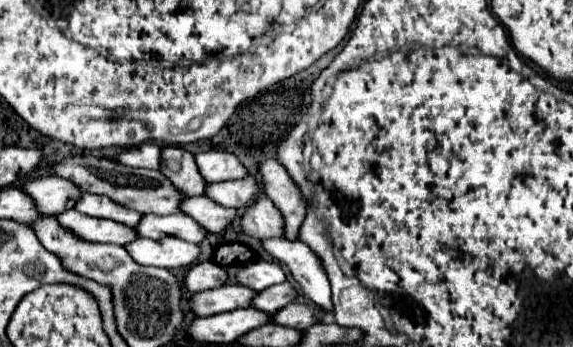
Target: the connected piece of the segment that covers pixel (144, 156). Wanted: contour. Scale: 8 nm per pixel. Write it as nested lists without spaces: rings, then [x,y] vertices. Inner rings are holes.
[[[141,144],[135,148],[129,148],[121,152],[115,160],[119,164],[131,166],[131,168],[147,168],[147,170],[159,170],[159,158],[161,158],[161,146],[159,144]]]

